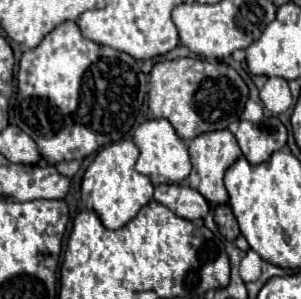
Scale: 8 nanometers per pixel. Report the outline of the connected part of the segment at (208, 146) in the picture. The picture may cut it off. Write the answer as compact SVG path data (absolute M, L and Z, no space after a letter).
M226 129L226 131L212 131L212 133L202 133L198 137L194 137L192 141L188 141L188 151L190 151L190 159L192 159L192 173L188 177L188 185L194 187L206 201L210 201L212 205L226 205L228 203L228 193L224 187L224 173L226 169L242 157L242 151L234 139L234 135Z

